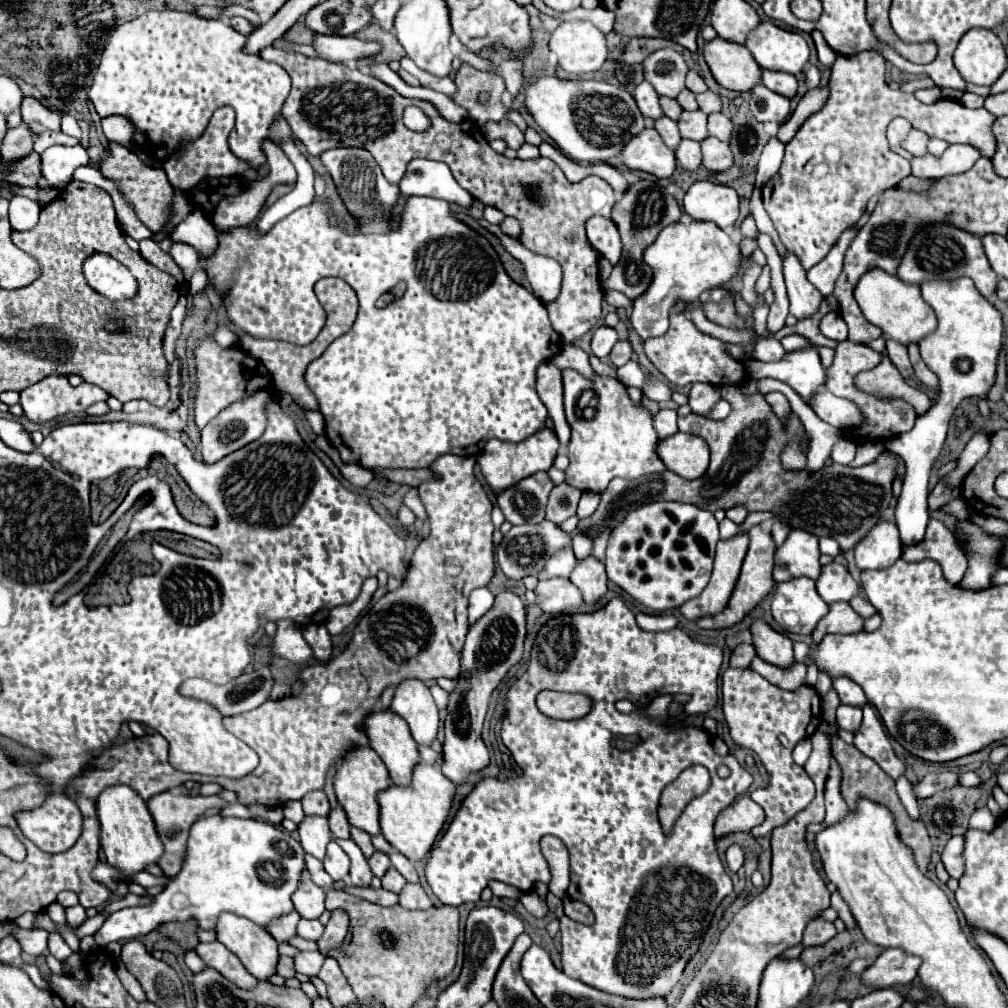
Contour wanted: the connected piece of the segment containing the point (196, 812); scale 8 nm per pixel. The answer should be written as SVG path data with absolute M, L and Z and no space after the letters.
M163 792L147 800L147 808L155 820L157 832L165 844L165 854L157 862L165 876L175 876L183 862L185 862L185 850L187 850L187 838L189 838L189 828L191 824L207 810L207 808L225 808L227 802L221 796L189 796L189 794L173 794L173 792Z

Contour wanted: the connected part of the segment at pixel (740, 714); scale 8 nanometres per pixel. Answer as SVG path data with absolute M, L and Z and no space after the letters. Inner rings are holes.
M727 668L723 672L723 712L733 742L753 750L769 774L769 784L751 792L751 798L765 810L765 822L755 826L751 834L755 838L767 836L773 828L789 822L789 818L805 806L803 802L811 802L815 796L811 778L793 762L792 752L801 738L809 738L821 724L819 694L813 686L801 686L795 692L787 692L769 684L751 668Z

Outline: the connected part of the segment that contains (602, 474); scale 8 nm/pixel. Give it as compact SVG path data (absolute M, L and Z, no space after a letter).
M575 370L563 372L563 388L565 388L565 416L571 426L571 442L567 448L569 456L569 468L565 470L567 478L565 482L581 492L597 492L601 494L607 484L613 478L625 478L635 480L645 474L657 474L665 470L665 464L661 462L657 454L657 442L659 436L653 428L653 414L645 406L633 404L633 400L627 394L627 388L617 378L605 378L595 376L593 380L583 378Z

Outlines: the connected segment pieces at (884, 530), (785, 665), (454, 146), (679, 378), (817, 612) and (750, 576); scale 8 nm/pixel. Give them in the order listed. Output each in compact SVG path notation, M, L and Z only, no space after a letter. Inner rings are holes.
M881 522L869 530L869 534L855 546L855 562L859 570L865 568L889 568L903 552L899 544L895 522Z
M763 620L753 622L751 634L753 634L753 644L759 658L763 658L765 662L781 670L791 670L791 666L795 666L793 642L789 636L773 630Z
M273 46L261 50L259 56L289 72L293 86L281 112L293 128L295 138L307 146L309 154L319 156L323 150L337 146L365 146L381 166L385 178L392 183L401 180L407 162L413 158L447 162L461 188L473 198L519 220L519 240L527 250L533 254L545 254L559 264L567 264L567 268L563 268L563 284L557 302L545 306L551 324L563 336L563 342L573 344L573 340L581 338L599 322L603 302L603 290L599 284L601 256L585 236L585 222L591 216L611 218L615 190L605 180L589 176L571 184L549 158L539 156L533 160L521 160L497 154L471 118L449 122L431 102L401 96L371 74L351 70L341 62L309 58ZM409 104L419 106L431 118L429 130L413 132L403 124L401 114Z
M683 312L671 314L669 330L659 338L645 340L643 348L645 348L647 358L653 362L653 366L677 388L683 388L683 386L693 384L693 382L743 384L745 376L747 376L745 366L725 352L723 342L699 332L695 328L695 324Z
M801 576L777 584L771 612L783 630L795 634L811 634L817 622L829 612L829 606L817 594L815 580Z
M753 526L749 530L749 552L747 552L747 556L743 560L739 582L737 582L737 586L733 590L733 596L731 596L729 604L725 606L725 610L721 614L697 620L697 626L703 628L703 630L731 628L731 626L739 624L769 592L773 592L773 588L775 588L775 582L773 582L773 554L775 554L775 544L771 540L771 534L761 530L761 526Z

